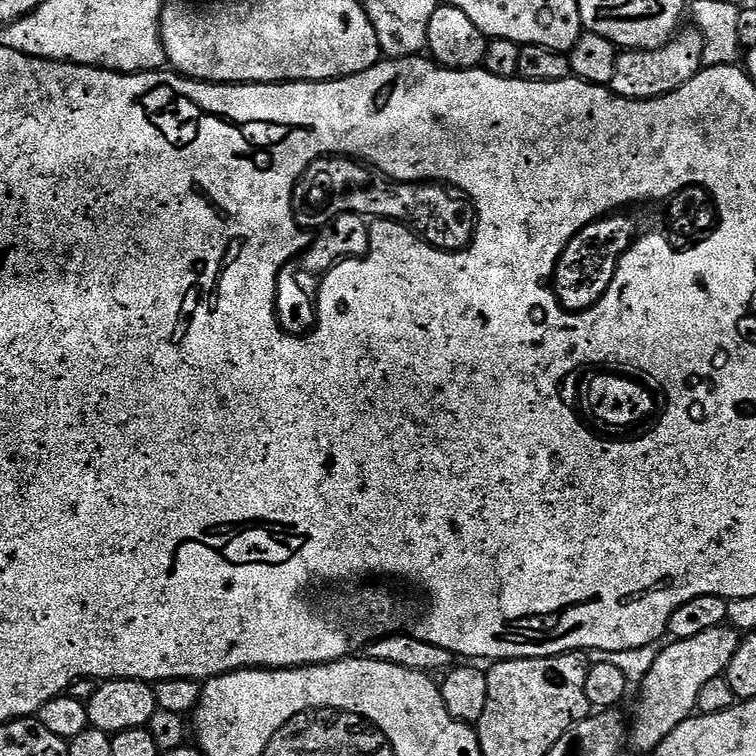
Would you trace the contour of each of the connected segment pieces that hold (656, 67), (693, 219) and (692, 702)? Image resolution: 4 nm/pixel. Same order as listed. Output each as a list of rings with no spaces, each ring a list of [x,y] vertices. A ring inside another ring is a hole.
[[[695,26],[686,28],[677,31],[676,35],[660,48],[621,51],[618,71],[610,85],[612,93],[627,100],[653,100],[686,86],[686,82],[690,82],[690,78],[697,76],[700,69],[705,67],[703,36]]]
[[[688,180],[688,184],[672,188],[672,192],[664,192],[664,196],[623,200],[592,216],[588,224],[580,224],[580,228],[564,240],[564,248],[556,252],[552,283],[561,301],[577,300],[580,303],[577,305],[591,306],[608,300],[610,290],[606,285],[616,284],[620,264],[624,264],[625,258],[640,248],[644,240],[664,240],[676,256],[685,256],[687,252],[696,252],[696,248],[704,248],[720,228],[724,228],[724,208],[720,208],[714,189],[700,184],[700,180]],[[596,283],[600,283],[600,288],[592,288]]]
[[[721,626],[705,630],[695,638],[672,640],[663,645],[650,674],[639,681],[640,697],[636,700],[636,713],[630,716],[626,728],[626,740],[636,752],[655,753],[656,748],[682,722],[686,722],[697,711],[702,686],[711,679],[718,679],[727,673],[730,658],[738,650],[742,636],[732,626]]]

